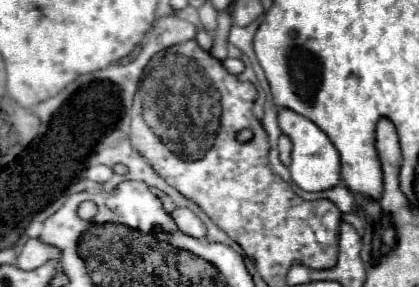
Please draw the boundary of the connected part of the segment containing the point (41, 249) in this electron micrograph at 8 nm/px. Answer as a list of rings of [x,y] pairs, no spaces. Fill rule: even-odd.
[[[30,237],[24,247],[22,247],[22,253],[20,253],[20,259],[18,259],[18,267],[24,267],[24,269],[36,269],[48,261],[56,261],[60,263],[60,249],[56,249],[54,245],[48,245],[44,243],[42,239],[36,239],[36,237]]]

